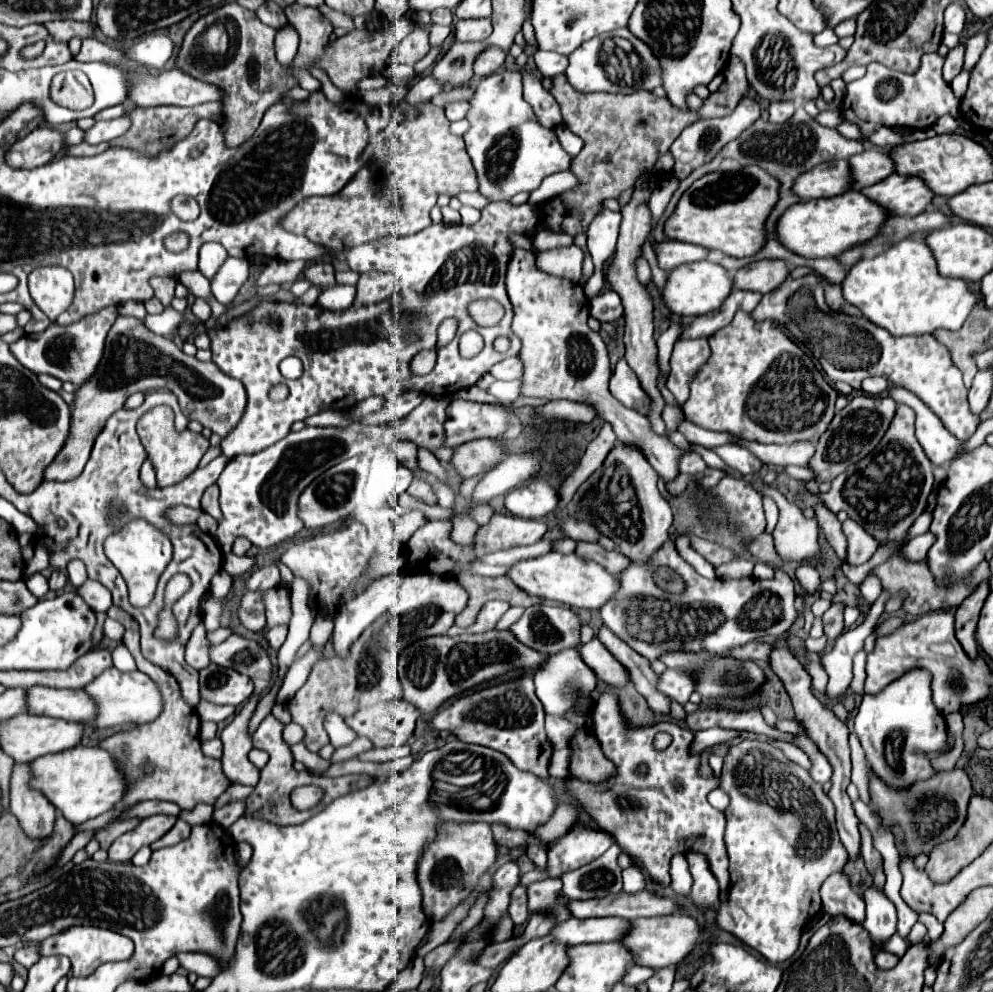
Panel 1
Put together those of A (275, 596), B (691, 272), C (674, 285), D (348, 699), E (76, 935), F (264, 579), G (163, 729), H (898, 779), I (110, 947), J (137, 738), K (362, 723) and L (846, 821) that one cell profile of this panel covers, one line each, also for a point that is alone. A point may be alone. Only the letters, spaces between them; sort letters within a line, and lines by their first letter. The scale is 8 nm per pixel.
A
B C
D
E I
F
G J
H
K
L

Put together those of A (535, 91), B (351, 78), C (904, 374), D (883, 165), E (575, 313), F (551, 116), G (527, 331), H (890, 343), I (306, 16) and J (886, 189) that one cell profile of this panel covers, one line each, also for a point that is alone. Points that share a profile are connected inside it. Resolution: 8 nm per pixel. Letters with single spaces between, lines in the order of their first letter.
A F
B I
C H
D
E G
J

